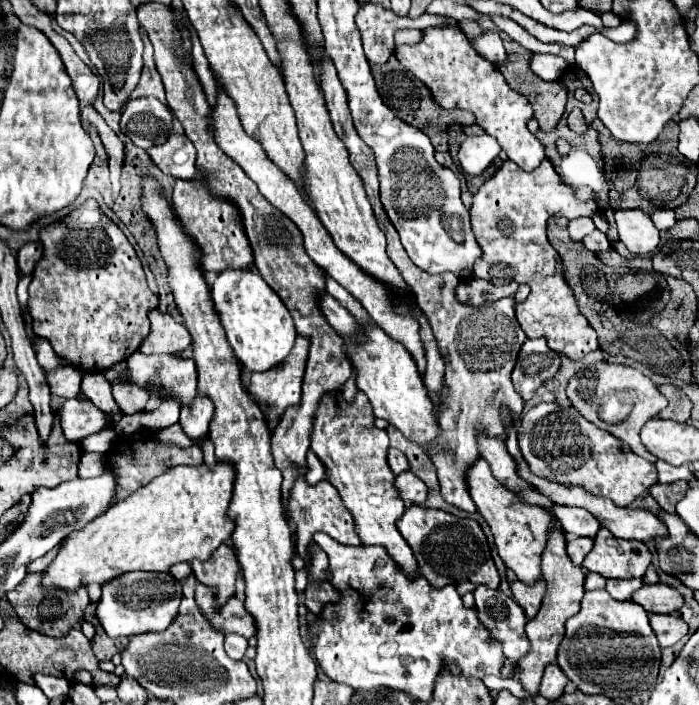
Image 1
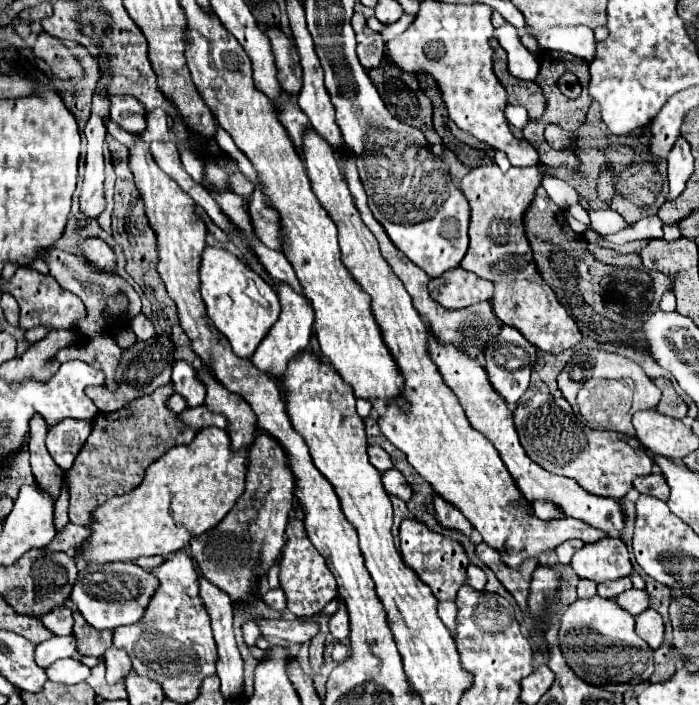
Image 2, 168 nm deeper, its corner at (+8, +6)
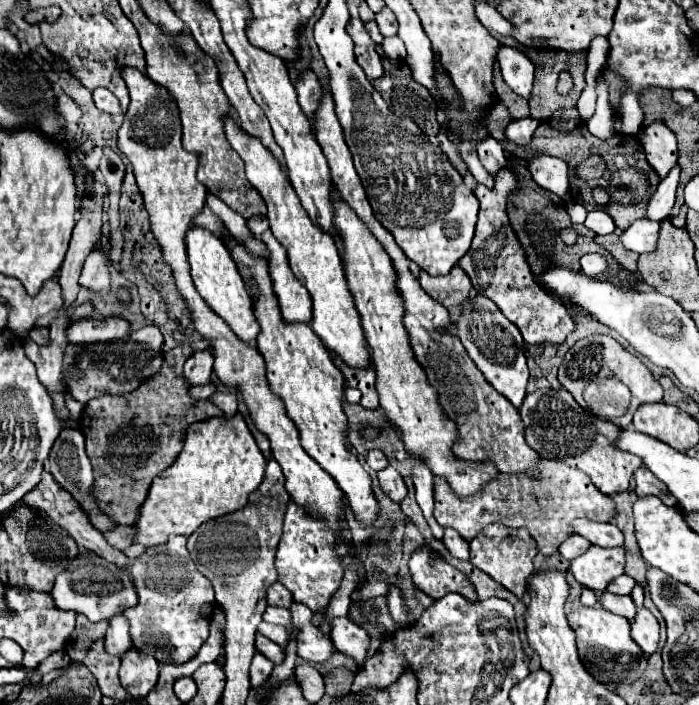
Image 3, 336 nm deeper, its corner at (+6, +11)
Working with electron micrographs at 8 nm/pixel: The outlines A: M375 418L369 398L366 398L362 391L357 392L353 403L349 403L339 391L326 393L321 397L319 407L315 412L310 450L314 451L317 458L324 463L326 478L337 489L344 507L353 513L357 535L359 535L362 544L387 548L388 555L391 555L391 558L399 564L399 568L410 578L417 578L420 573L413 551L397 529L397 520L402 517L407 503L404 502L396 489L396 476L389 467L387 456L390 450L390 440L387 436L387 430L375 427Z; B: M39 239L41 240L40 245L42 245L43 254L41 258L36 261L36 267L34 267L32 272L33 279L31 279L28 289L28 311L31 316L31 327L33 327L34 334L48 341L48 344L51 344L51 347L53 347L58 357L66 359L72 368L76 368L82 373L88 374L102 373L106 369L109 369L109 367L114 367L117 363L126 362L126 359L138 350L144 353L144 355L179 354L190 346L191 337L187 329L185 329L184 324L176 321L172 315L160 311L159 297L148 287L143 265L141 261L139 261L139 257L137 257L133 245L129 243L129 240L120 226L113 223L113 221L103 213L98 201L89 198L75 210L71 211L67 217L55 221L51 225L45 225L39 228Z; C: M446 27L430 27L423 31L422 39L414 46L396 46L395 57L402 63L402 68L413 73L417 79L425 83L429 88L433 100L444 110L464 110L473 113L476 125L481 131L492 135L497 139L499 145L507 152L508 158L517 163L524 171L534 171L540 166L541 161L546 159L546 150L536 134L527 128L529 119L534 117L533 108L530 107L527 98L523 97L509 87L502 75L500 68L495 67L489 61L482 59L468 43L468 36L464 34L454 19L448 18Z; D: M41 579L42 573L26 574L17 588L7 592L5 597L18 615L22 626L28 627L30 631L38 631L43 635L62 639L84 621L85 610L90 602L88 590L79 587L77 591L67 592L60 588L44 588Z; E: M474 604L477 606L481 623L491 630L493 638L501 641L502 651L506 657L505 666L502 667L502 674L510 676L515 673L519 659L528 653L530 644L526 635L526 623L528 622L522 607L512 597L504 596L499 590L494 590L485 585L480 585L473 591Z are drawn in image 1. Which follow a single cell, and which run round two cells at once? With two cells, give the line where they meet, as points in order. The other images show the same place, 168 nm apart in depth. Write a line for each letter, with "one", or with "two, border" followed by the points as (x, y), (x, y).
A: one
B: two, border (158, 308), (153, 309), (148, 314), (149, 332), (140, 343), (139, 349)
C: one
D: one
E: one

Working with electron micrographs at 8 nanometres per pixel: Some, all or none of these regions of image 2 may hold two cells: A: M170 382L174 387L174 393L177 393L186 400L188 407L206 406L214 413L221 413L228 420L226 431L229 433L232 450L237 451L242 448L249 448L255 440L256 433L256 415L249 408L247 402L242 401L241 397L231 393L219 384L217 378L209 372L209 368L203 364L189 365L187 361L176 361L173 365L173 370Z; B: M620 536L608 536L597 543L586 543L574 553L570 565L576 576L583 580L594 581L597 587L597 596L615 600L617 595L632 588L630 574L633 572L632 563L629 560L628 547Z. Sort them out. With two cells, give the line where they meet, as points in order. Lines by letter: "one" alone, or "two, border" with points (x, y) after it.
A: two, border (197, 365), (195, 370), (198, 379), (205, 388), (204, 404)
B: two, border (629, 576), (606, 580), (598, 586)

